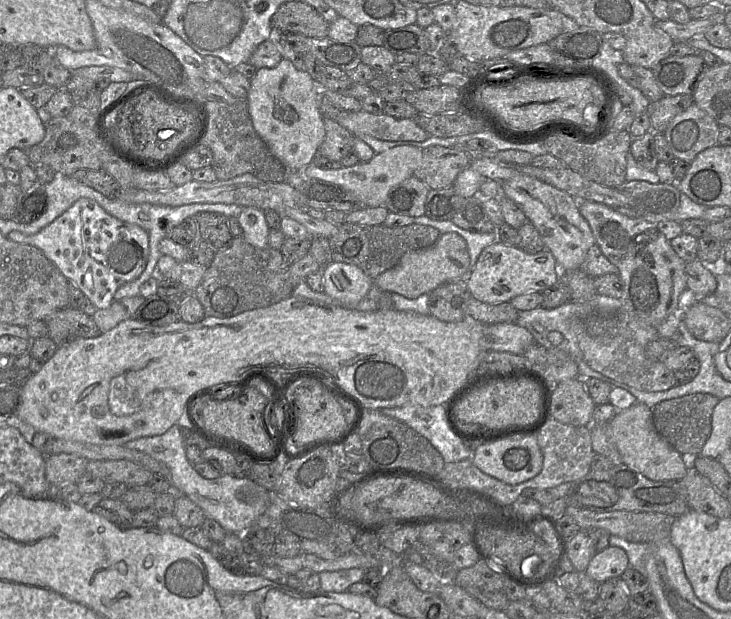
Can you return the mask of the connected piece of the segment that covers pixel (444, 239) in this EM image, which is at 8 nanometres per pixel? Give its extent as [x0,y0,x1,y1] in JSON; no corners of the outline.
[374,232,470,299]

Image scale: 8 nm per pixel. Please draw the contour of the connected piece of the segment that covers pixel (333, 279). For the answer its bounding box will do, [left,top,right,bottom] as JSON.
[322,261,373,305]

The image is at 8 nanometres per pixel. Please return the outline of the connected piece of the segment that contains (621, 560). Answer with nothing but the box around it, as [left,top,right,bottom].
[585,546,630,583]

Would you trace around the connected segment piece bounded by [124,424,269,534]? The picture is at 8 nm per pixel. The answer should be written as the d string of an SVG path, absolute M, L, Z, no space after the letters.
M177 424L163 434L137 438L128 441L124 446L144 452L163 463L169 470L172 490L194 502L207 519L215 520L227 533L244 534L249 531L269 506L269 491L248 477L222 475L216 479L205 479L200 476L186 457L186 444L181 436L181 427Z

